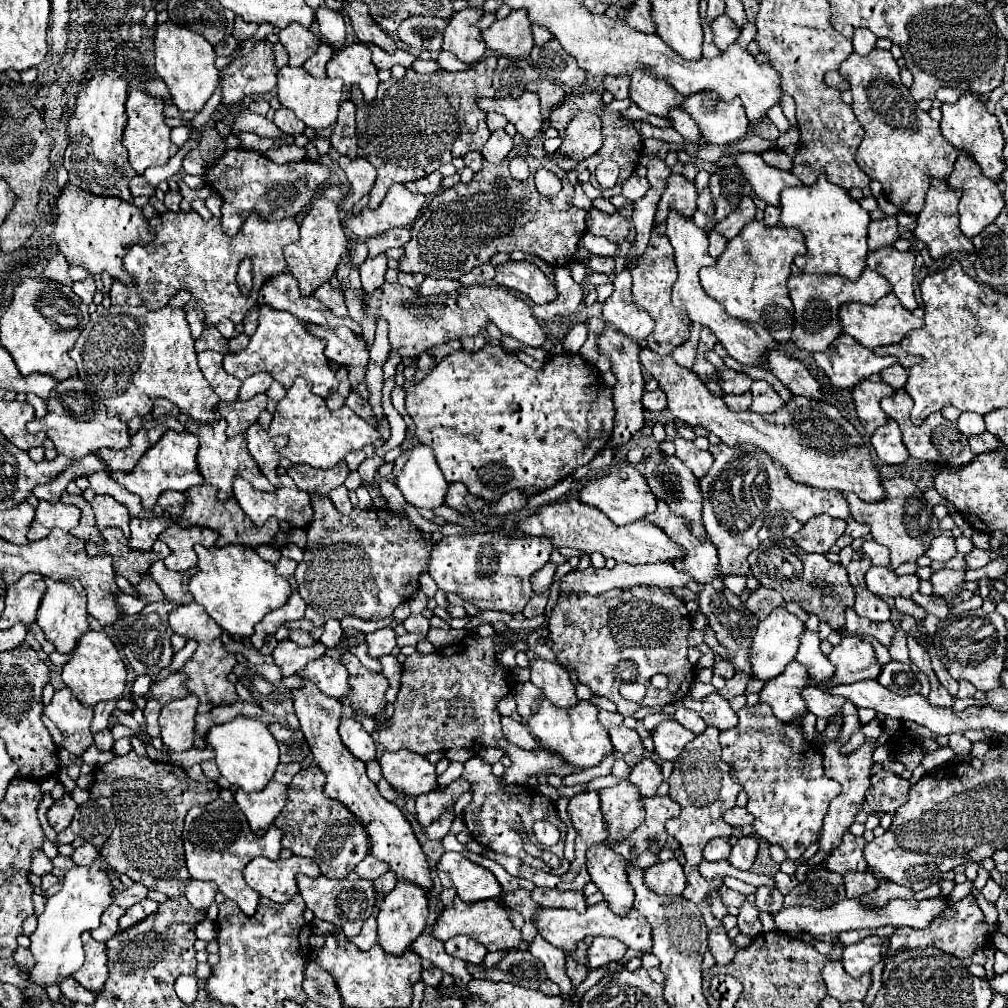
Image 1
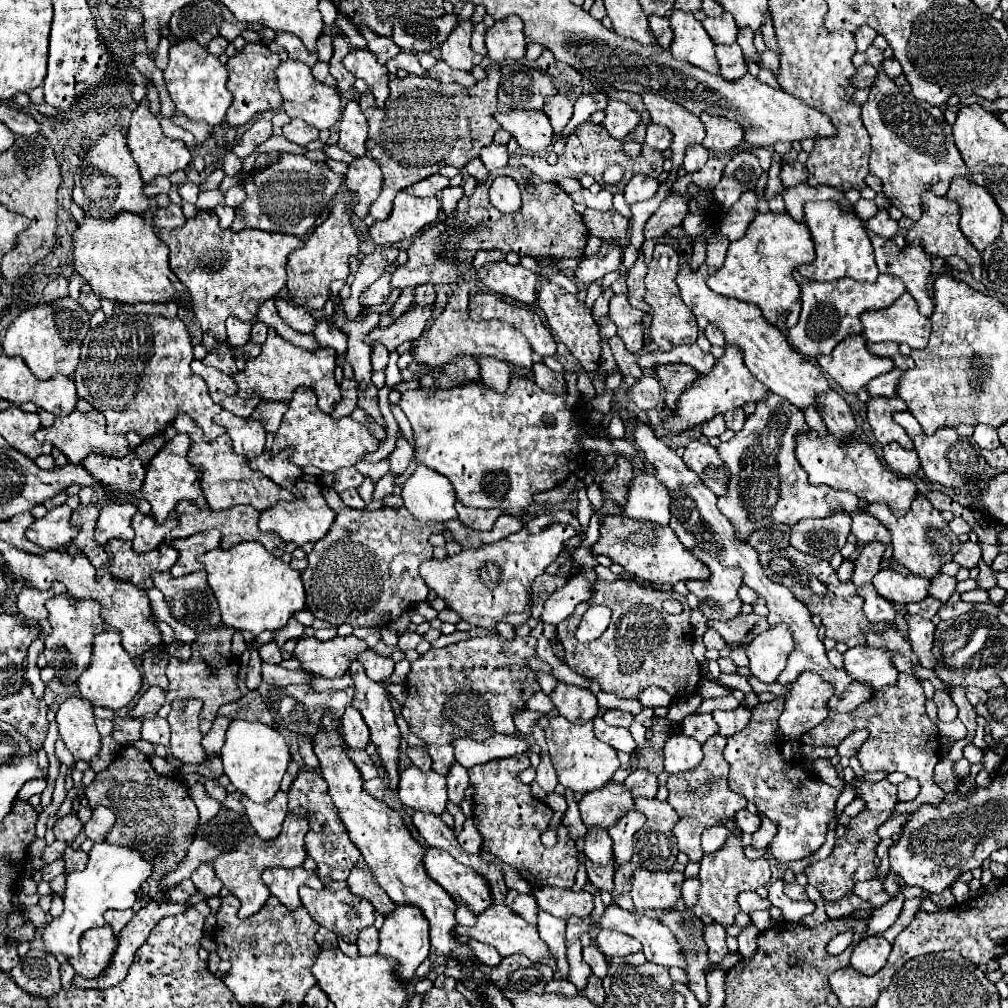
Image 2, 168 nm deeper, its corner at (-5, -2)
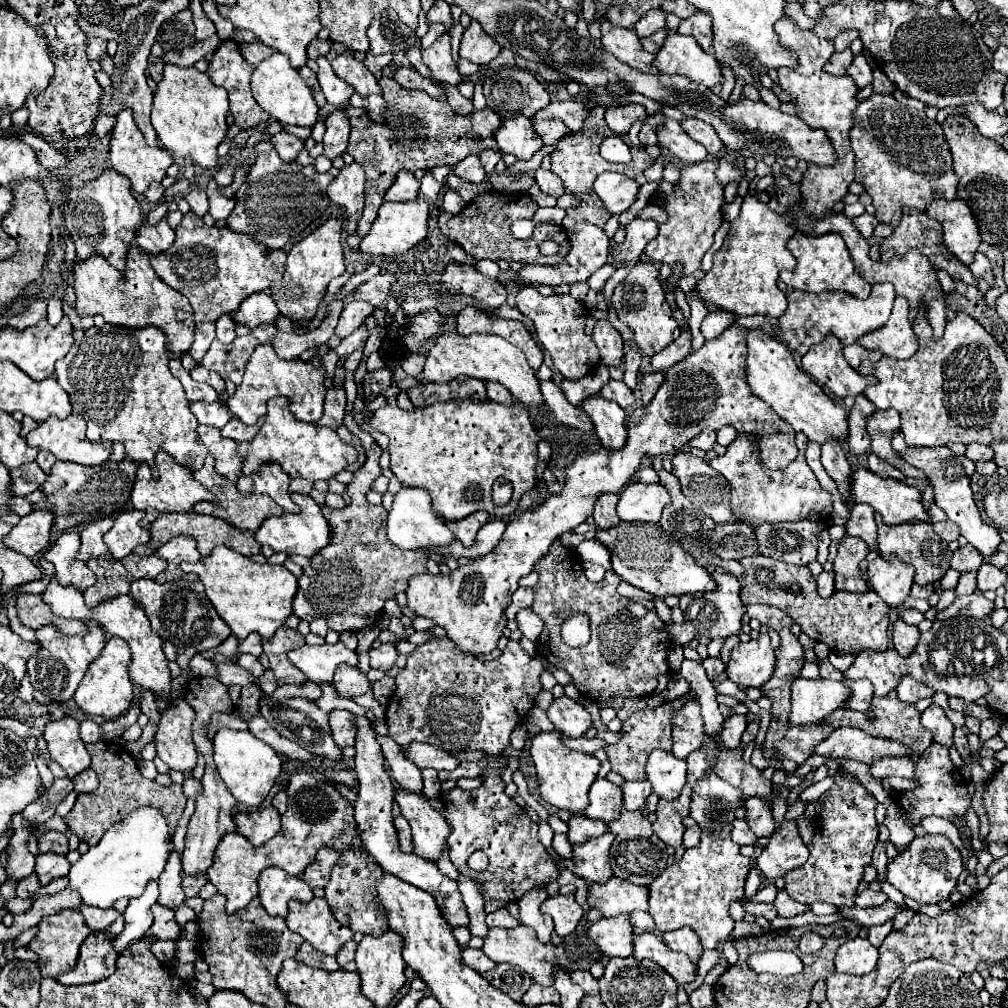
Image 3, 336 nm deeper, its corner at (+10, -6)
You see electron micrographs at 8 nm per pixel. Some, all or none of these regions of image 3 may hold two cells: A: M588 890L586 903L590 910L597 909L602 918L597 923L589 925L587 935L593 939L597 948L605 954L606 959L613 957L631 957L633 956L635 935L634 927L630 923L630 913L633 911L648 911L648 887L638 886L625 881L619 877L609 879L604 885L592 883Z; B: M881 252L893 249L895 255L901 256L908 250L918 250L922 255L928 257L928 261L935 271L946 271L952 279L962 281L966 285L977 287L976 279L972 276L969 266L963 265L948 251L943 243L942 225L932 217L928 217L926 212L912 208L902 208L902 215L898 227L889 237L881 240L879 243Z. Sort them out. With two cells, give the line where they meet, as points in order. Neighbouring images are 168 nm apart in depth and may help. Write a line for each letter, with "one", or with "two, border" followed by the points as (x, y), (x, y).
A: two, border (629, 913), (623, 912), (602, 918)
B: one

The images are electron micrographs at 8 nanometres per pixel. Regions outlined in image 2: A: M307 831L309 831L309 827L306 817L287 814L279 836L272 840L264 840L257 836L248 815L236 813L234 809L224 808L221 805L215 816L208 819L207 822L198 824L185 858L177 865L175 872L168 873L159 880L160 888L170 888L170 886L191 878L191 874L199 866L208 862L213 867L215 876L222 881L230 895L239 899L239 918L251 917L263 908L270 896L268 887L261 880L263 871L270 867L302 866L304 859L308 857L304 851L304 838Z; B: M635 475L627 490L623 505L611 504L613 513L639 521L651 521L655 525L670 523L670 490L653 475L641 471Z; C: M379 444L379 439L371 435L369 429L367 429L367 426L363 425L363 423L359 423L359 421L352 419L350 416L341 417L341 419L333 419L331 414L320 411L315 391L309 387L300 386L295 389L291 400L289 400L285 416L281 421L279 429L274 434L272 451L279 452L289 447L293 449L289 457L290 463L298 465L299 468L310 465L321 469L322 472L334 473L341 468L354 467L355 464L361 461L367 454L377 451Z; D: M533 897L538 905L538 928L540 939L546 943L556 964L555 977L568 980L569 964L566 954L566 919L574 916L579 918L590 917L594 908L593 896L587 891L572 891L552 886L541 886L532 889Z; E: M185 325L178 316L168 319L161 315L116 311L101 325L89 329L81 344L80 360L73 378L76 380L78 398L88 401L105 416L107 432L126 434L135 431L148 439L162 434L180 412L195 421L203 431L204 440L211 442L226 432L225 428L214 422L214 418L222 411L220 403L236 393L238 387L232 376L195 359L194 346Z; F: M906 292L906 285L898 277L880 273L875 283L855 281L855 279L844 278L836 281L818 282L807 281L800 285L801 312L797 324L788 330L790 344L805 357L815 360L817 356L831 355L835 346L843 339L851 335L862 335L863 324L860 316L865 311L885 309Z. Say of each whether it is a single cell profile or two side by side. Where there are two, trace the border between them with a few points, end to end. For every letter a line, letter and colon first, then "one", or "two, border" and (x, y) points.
A: one
B: one
C: one
D: two, border (538, 908), (552, 914), (565, 919)
E: two, border (194, 358), (190, 362), (190, 368), (202, 378), (209, 396), (219, 404)
F: one

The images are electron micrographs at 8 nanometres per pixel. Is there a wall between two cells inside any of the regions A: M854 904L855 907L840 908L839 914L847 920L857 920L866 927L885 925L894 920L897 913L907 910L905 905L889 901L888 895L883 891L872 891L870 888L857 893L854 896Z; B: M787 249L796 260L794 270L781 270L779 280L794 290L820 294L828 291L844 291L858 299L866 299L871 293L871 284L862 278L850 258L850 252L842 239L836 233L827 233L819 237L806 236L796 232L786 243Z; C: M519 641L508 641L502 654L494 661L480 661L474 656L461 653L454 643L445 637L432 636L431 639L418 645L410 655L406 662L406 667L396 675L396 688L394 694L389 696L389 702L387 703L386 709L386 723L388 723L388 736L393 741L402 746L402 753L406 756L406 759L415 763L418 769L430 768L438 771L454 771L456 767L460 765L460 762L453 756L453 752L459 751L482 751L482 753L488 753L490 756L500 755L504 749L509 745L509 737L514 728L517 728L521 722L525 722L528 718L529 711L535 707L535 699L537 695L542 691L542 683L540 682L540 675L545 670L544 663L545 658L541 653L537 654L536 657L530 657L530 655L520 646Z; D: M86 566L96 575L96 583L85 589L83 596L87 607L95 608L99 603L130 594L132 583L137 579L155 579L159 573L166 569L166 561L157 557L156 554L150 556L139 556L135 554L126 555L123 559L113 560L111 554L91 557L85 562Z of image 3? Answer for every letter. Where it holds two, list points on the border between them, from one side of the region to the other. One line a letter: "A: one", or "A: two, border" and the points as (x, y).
A: two, border (887, 900), (877, 906), (866, 908), (855, 906)
B: one
C: two, border (402, 746), (416, 740), (428, 742), (451, 753)
D: one

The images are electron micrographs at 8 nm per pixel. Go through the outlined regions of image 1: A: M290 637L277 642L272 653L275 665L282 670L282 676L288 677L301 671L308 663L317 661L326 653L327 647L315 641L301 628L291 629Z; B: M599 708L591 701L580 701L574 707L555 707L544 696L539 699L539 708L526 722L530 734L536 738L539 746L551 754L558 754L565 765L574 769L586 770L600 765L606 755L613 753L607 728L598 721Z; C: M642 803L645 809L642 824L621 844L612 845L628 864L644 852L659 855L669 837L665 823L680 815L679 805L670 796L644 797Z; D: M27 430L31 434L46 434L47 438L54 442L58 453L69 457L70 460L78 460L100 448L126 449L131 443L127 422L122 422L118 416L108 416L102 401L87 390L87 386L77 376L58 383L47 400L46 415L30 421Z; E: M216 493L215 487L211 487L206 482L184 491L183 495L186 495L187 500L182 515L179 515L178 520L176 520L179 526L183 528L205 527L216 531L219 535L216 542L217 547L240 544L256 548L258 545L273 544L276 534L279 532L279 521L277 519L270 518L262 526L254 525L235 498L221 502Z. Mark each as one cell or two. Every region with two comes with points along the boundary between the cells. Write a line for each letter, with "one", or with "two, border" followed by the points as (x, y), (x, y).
A: two, border (287, 639), (289, 638), (300, 645), (316, 642)
B: one
C: one
D: one
E: one

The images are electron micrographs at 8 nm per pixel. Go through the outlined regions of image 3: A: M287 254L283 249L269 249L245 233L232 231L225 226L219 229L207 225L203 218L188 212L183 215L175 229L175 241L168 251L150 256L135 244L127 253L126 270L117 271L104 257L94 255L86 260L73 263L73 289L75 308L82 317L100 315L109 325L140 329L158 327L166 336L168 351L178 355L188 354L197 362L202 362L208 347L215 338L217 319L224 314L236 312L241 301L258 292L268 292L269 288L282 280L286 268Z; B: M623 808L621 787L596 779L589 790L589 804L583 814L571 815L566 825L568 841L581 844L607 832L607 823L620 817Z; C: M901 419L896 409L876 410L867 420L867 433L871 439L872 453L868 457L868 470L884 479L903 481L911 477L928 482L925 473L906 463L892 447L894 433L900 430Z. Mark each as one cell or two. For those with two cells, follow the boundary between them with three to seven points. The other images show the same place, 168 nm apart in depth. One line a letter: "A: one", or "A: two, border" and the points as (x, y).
A: two, border (151, 256), (149, 262), (155, 274), (182, 294), (193, 310), (194, 336), (186, 351)
B: two, border (583, 815), (600, 818), (606, 823)
C: two, border (872, 452), (893, 464), (905, 476)

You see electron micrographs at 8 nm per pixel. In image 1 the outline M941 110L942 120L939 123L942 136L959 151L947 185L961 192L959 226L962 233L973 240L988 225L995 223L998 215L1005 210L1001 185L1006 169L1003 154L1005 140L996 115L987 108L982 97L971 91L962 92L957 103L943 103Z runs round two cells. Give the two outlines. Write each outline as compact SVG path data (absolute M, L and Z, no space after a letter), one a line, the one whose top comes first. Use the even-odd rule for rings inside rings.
M971 91L962 92L957 103L943 103L941 110L942 120L939 123L942 136L954 145L956 150L969 155L979 165L986 178L1001 183L1006 169L1003 154L1005 140L996 115L987 108L982 97L976 96Z
M959 152L958 158L954 162L952 173L948 176L947 185L951 189L959 189L961 192L959 202L959 226L962 233L973 240L976 235L980 235L988 225L995 223L998 215L1005 210L1002 185L997 181L986 178L980 167L966 153Z

